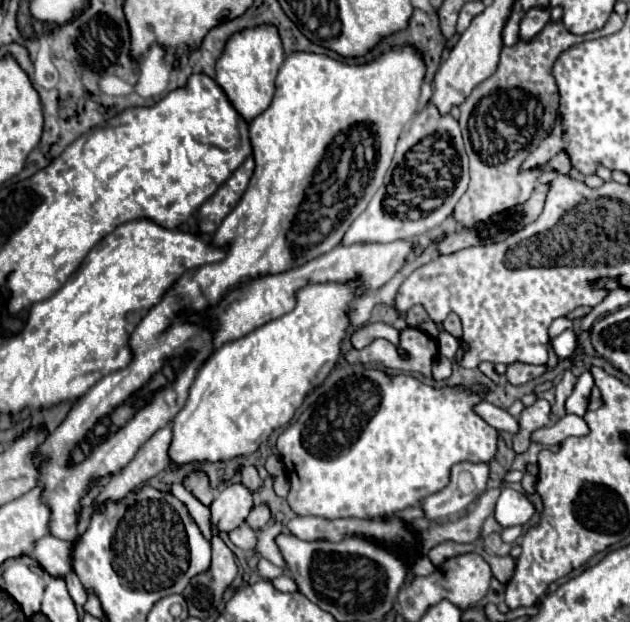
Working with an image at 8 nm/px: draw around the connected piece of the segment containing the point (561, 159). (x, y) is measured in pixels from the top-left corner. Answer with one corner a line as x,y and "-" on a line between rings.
557,154
557,156
547,164
545,170
557,170
557,172
561,172
561,174
567,174
567,172
571,170
569,154

